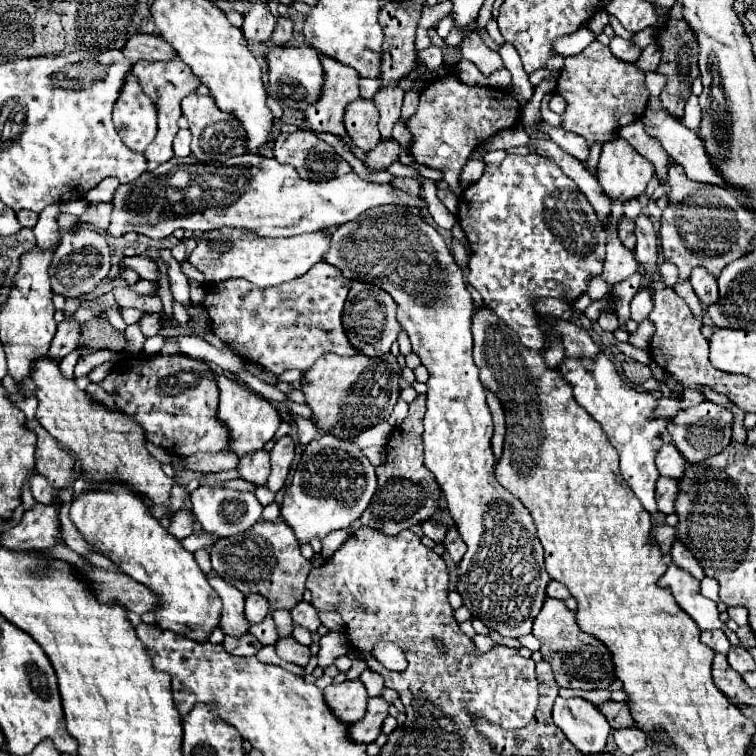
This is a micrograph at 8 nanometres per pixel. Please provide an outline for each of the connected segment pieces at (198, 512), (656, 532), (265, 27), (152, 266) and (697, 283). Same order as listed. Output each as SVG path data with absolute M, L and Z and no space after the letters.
M199 487L191 493L193 501L193 511L199 523L207 533L213 533L215 537L229 537L247 531L259 517L263 507L259 505L257 497L249 491L233 491L233 489L223 489L223 487Z
M655 525L653 527L653 539L657 541L661 553L663 555L669 555L671 545L675 541L675 529L673 527L667 527L667 525Z
M255 3L243 21L243 35L247 41L265 43L275 29L275 15L265 3Z
M131 256L123 257L122 265L135 270L142 279L158 281L160 279L160 271L157 263L148 257Z
M695 267L691 271L691 283L693 283L693 289L697 293L697 297L705 303L705 305L711 305L717 301L717 281L713 275L709 275L709 271L705 271L705 267Z

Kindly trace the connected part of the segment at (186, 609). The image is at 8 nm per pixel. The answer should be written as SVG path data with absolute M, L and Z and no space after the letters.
M105 485L103 489L85 491L73 499L69 517L91 549L103 553L121 573L147 585L157 595L155 623L161 629L185 635L197 643L209 641L221 619L219 595L207 583L195 557L149 515L143 501L129 487Z

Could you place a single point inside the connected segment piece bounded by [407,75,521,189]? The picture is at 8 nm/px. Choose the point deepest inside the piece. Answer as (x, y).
(452, 119)

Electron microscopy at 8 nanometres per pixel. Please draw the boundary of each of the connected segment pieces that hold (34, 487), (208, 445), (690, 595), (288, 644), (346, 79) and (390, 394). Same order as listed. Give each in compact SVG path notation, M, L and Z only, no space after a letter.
M35 475L31 479L31 493L35 497L37 503L43 503L43 505L49 505L53 501L53 487L49 485L49 481L41 475Z
M129 355L119 363L115 363L111 373L99 385L115 399L117 411L129 415L143 427L147 441L155 443L157 447L165 449L171 455L193 455L199 451L217 453L217 451L225 451L229 445L229 433L223 427L223 423L217 419L219 387L215 383L213 371L205 361L197 361L187 355L165 355L165 357L159 355L159 357L145 359L141 365L141 357Z
M669 565L665 575L659 579L659 587L669 589L677 601L677 605L697 623L701 631L705 629L722 629L732 646L741 646L736 632L727 628L719 619L717 603L703 597L699 591L699 581L689 575L687 571L681 571L677 565Z
M293 637L279 639L277 645L275 645L275 649L277 649L277 655L279 655L283 661L295 663L295 665L301 665L301 667L305 667L305 665L309 663L309 659L311 659L309 647L299 645Z
M321 57L323 63L323 71L325 71L325 91L321 93L321 99L317 99L317 103L309 105L309 109L305 109L305 121L309 123L309 127L315 133L333 133L335 137L339 137L345 145L345 149L353 151L353 141L347 137L347 131L343 127L343 113L345 113L345 105L355 101L359 97L359 75L357 71L353 71L351 67L337 63L335 59L329 57Z
M357 353L355 357L319 357L301 377L301 391L305 395L305 405L313 413L311 421L315 427L339 439L353 441L361 431L389 419L399 399L399 375L385 367L387 361L371 359L363 353Z

